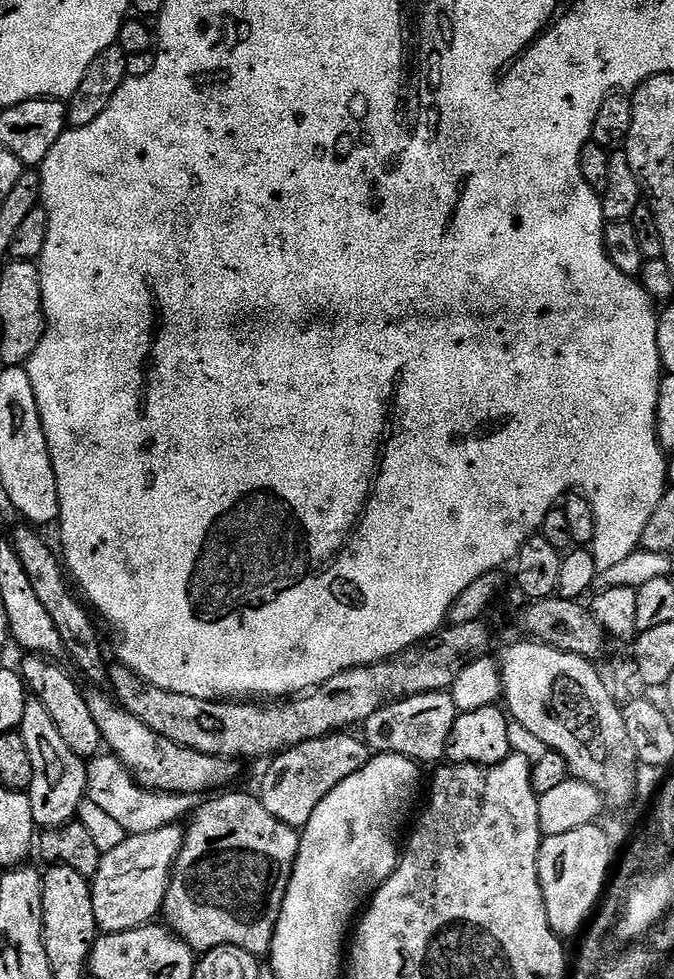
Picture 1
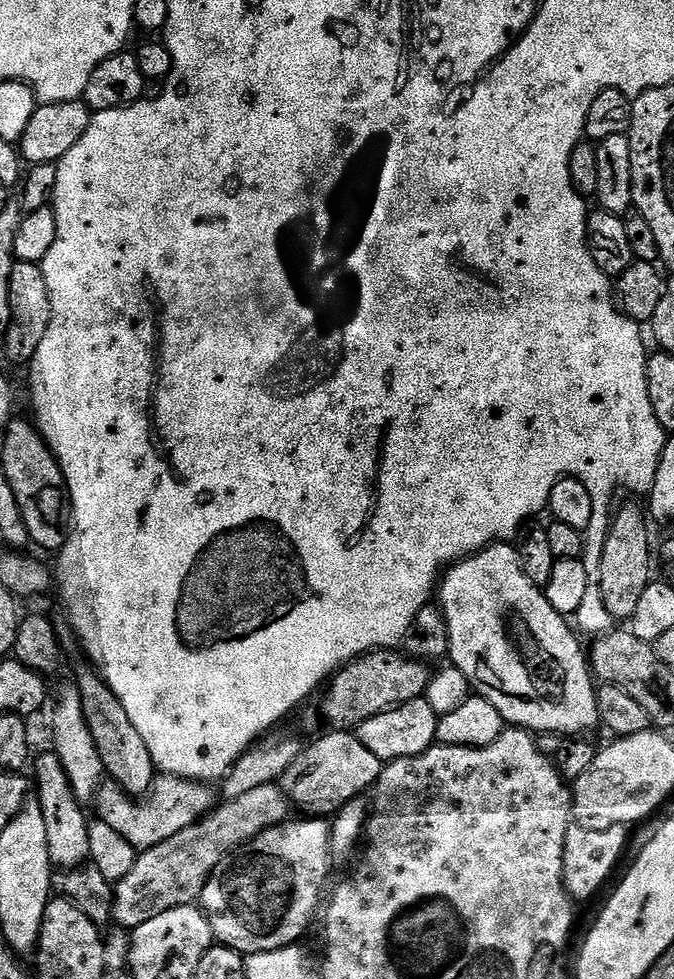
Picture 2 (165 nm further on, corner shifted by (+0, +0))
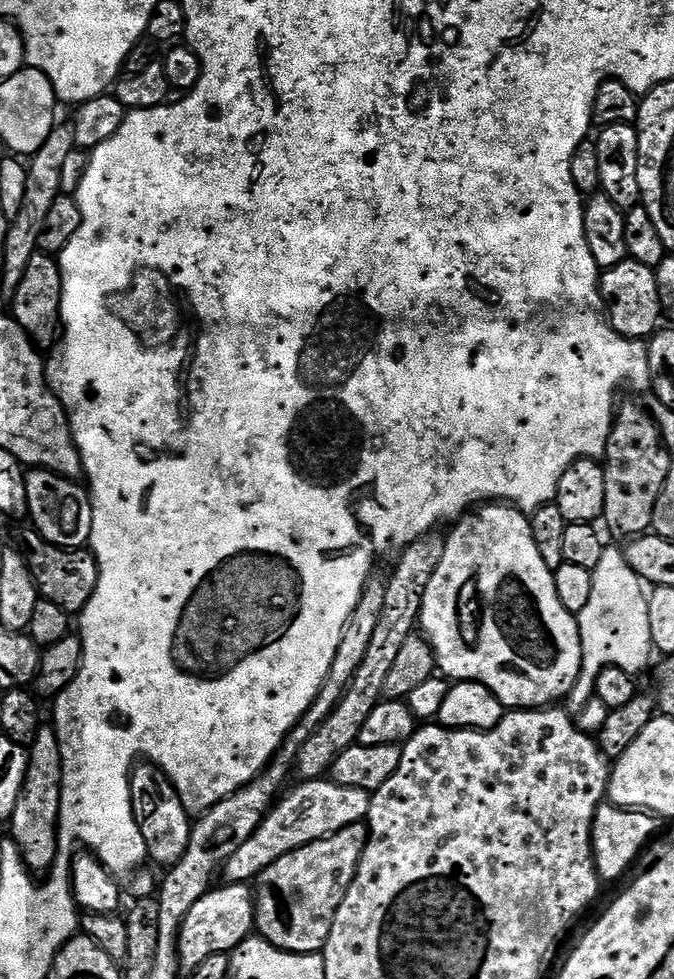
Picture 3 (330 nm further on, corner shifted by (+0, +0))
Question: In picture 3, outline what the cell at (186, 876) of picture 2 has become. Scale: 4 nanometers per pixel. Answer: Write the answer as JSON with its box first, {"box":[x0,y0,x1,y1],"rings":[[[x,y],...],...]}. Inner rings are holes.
{"box":[222,778,372,884],"rings":[[[331,778],[305,780],[297,783],[297,785],[297,788],[293,792],[285,791],[273,803],[272,811],[256,827],[254,834],[250,834],[250,838],[246,838],[246,842],[242,842],[242,846],[238,846],[238,850],[234,850],[234,854],[230,854],[230,858],[224,861],[222,876],[225,876],[223,879],[227,883],[242,884],[255,881],[256,877],[264,872],[266,866],[270,866],[278,858],[282,858],[282,854],[290,854],[302,846],[310,846],[310,842],[318,842],[330,834],[338,834],[338,830],[346,830],[346,826],[354,826],[355,824],[367,821],[372,798],[366,790],[355,788],[354,786],[337,784]]]}

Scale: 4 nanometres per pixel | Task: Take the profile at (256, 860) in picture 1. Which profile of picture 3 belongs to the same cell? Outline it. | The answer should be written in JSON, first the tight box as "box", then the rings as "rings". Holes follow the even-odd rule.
{"box":[254,823,368,956],"rings":[[[358,823],[346,826],[346,830],[338,830],[338,834],[330,834],[318,842],[310,842],[310,846],[282,854],[282,858],[266,866],[254,881],[255,931],[283,952],[298,952],[302,956],[323,953],[330,938],[330,926],[334,926],[334,914],[338,914],[338,906],[342,906],[342,898],[346,898],[346,890],[350,890],[350,882],[354,882],[358,862],[367,845],[368,829],[363,823]]]}

